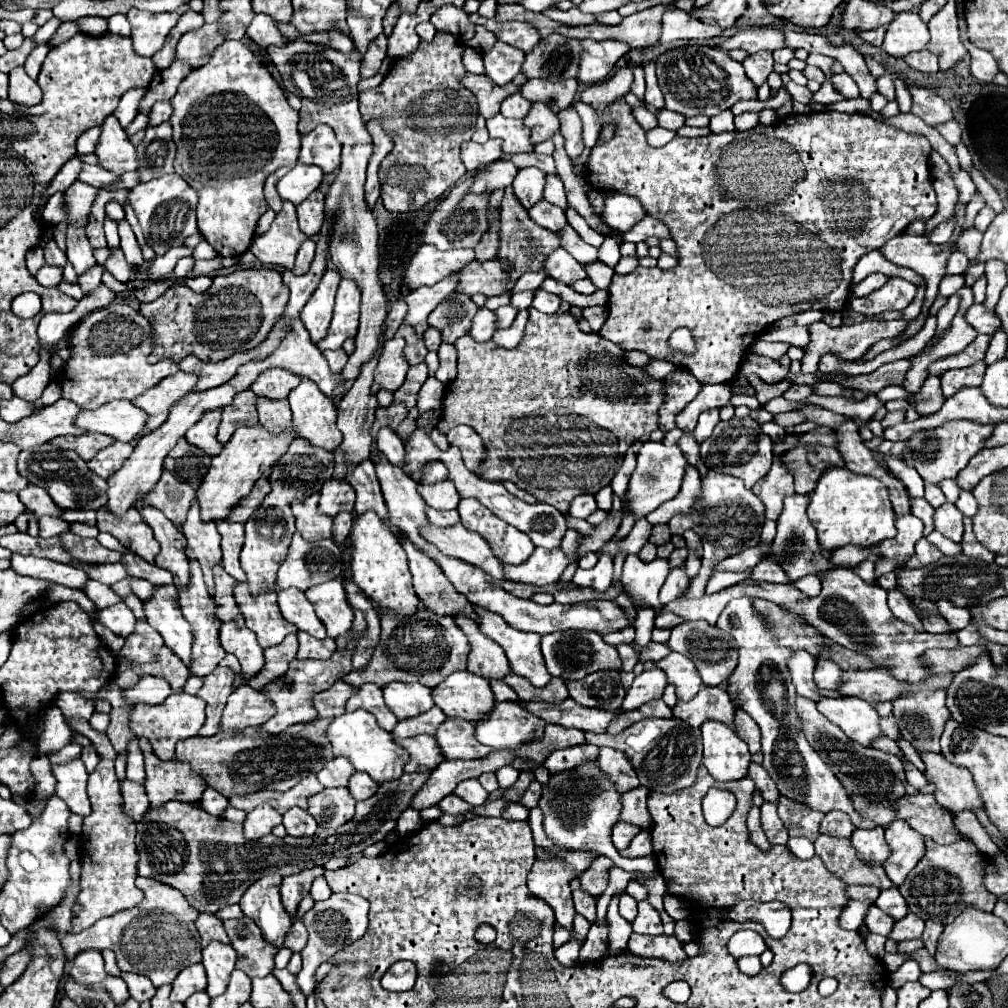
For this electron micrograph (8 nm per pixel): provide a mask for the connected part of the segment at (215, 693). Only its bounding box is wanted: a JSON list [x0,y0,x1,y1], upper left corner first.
[196,666,234,736]

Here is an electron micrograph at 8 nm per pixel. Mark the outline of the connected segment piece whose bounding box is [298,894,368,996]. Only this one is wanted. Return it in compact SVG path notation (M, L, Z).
M332 894L324 902L316 902L304 916L302 922L308 930L308 942L304 946L302 960L304 968L298 974L298 984L302 986L302 992L308 996L314 992L316 984L310 984L310 978L314 978L316 968L326 962L326 958L334 956L338 950L342 950L346 944L352 944L360 940L368 928L368 902L362 896L356 894Z

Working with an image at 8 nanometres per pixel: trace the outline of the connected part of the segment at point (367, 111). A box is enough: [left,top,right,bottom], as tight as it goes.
[360,32,478,212]

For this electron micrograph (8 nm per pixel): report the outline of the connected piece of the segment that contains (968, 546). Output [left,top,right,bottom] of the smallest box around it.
[962,518,994,562]

